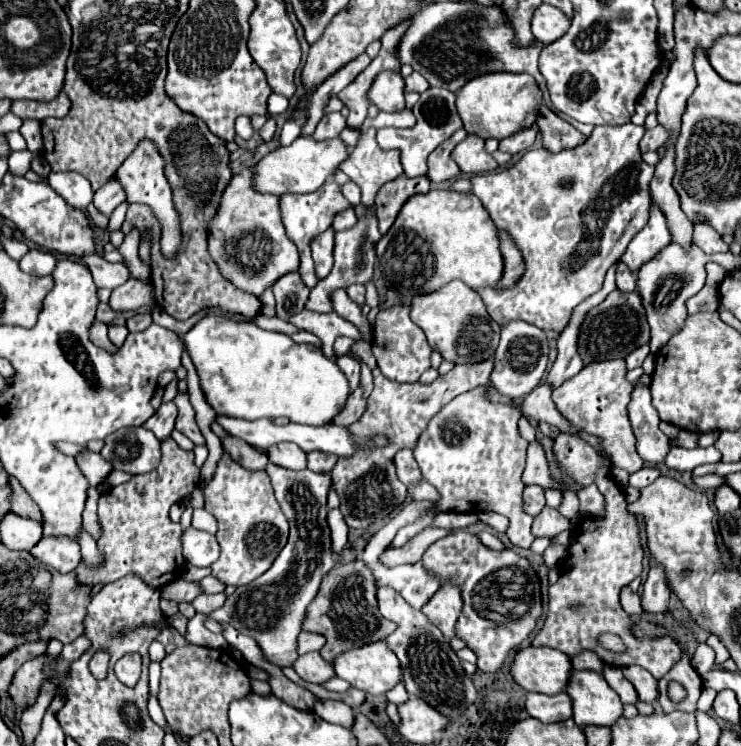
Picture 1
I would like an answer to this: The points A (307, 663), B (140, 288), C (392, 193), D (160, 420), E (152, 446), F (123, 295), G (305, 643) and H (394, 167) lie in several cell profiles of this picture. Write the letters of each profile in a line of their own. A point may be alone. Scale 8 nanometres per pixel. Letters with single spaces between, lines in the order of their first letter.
A
B F
C
D
E
G
H

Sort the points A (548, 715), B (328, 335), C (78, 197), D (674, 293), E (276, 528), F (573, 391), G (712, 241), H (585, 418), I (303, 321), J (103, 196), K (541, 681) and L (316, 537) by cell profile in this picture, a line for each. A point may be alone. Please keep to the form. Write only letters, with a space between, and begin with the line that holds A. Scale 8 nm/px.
A
B I
C
D
E
F H
G
J
K
L

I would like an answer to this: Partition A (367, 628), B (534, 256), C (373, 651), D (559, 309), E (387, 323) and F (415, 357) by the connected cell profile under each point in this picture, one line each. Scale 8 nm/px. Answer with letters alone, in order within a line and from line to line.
A
B D
C
E F

